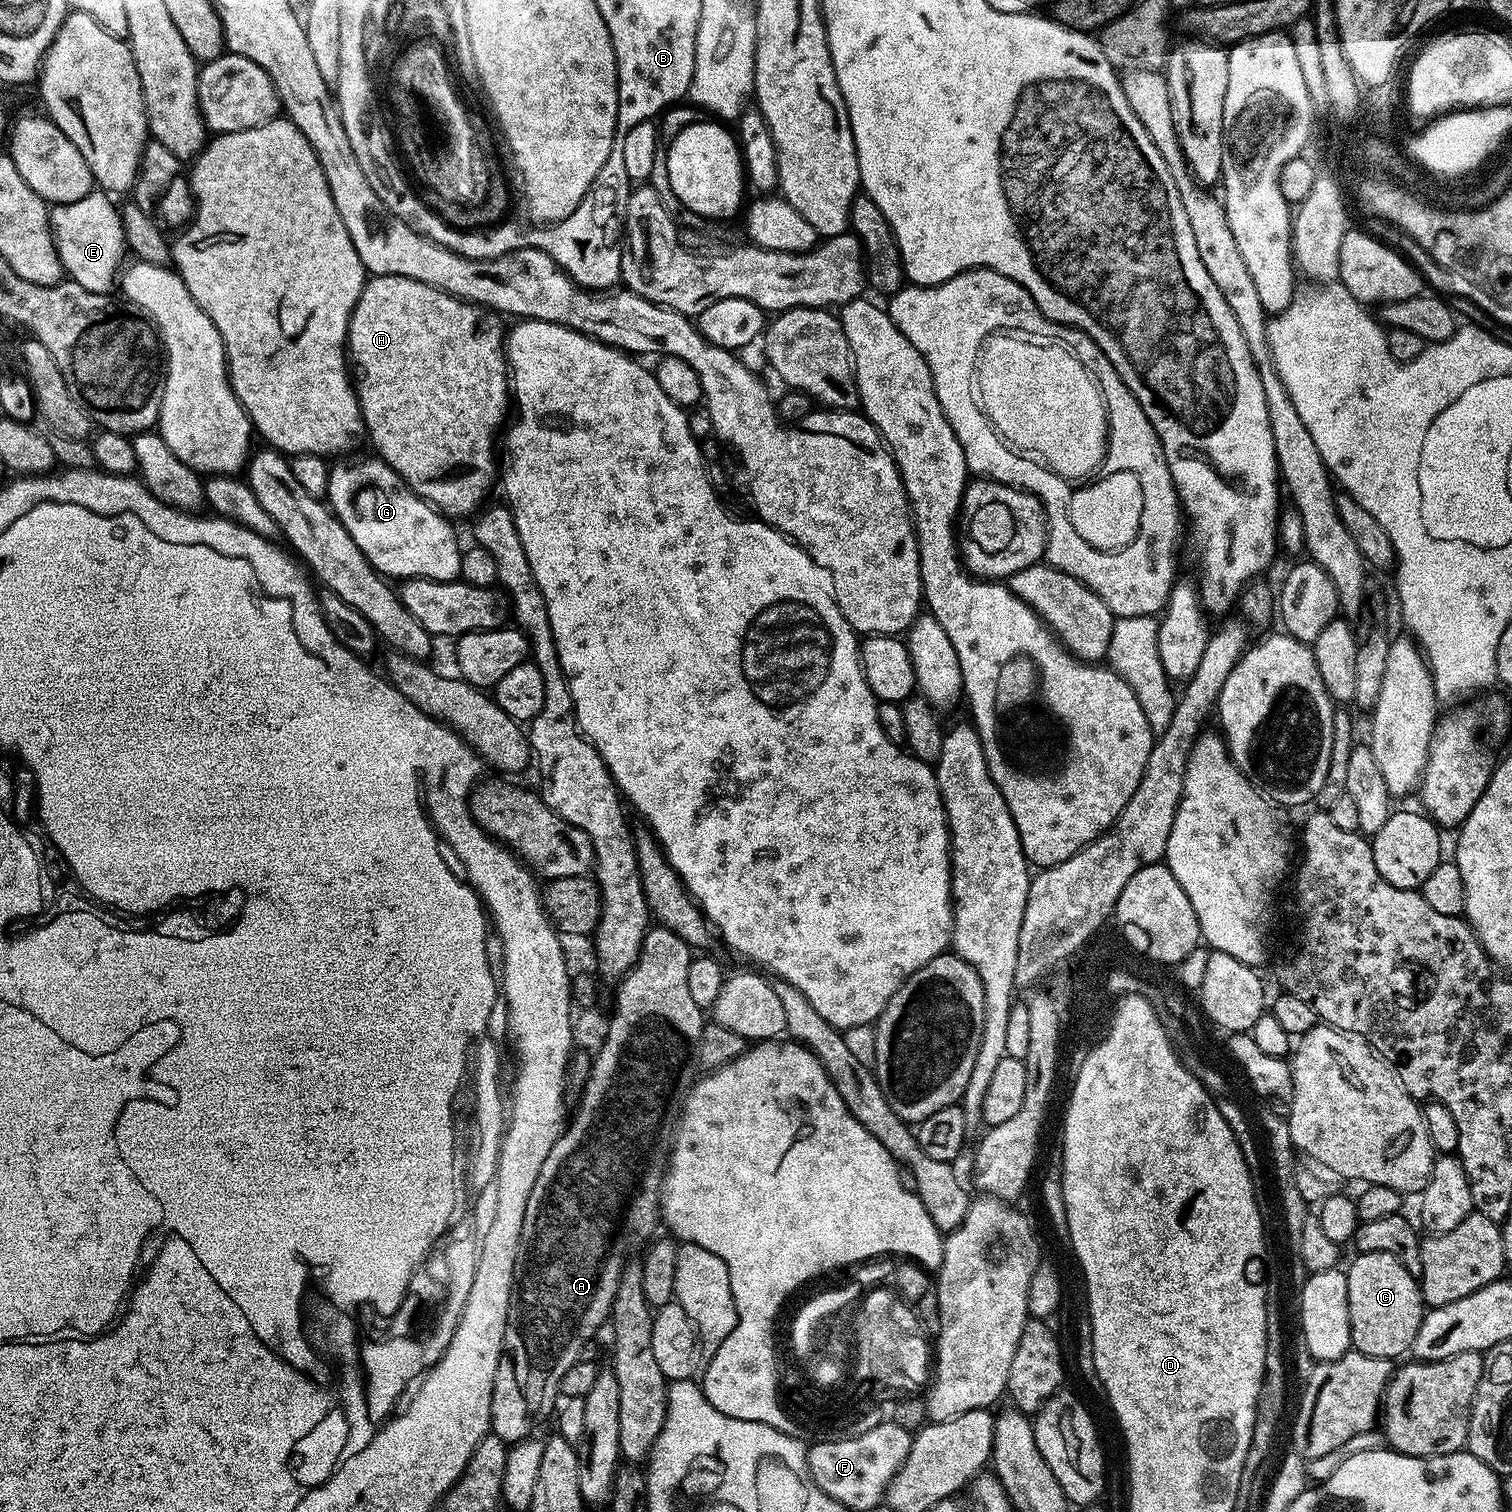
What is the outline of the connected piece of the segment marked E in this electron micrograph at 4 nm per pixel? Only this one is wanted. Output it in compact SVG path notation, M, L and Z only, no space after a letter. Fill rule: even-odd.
M94 190L86 194L86 198L78 198L78 202L55 205L48 214L63 271L69 279L91 293L107 295L112 290L111 287L115 287L124 252L126 256L120 208L112 205L112 200L111 195Z

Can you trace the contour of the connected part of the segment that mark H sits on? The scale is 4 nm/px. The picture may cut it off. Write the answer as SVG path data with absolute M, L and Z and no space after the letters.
M372 276L371 279L365 283L362 294L358 298L358 302L354 306L352 311L352 317L348 323L348 347L346 349L351 363L360 367L360 384L358 380L358 395L360 398L360 413L364 415L364 431L367 439L372 439L372 444L376 447L374 450L375 455L387 463L390 467L396 471L401 478L404 479L408 487L425 500L428 504L431 504L433 508L439 510L444 516L448 518L455 518L454 516L468 516L471 517L473 513L477 511L489 499L488 491L492 488L492 483L497 483L498 480L498 464L496 468L496 431L500 427L505 427L506 421L510 416L510 373L508 370L508 362L506 359L506 328L503 323L492 324L492 328L484 328L484 320L480 320L480 305L470 304L467 300L457 300L456 297L446 294L445 292L439 292L434 286L426 286L422 282L414 282L410 278L402 278L401 276Z

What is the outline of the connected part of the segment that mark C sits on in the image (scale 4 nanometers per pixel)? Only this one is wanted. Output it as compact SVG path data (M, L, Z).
M1362 1252L1353 1257L1352 1265L1346 1268L1352 1348L1380 1359L1397 1358L1411 1349L1418 1326L1422 1326L1426 1305L1419 1279L1412 1276L1394 1254Z

